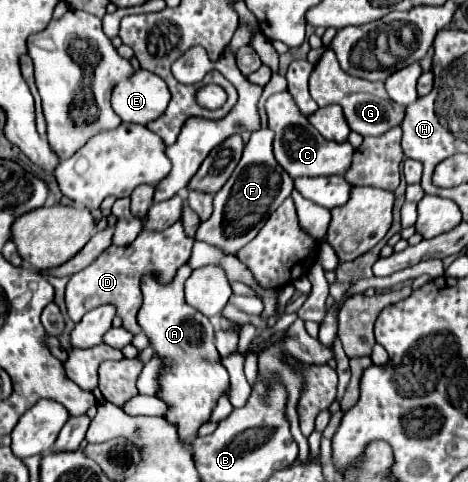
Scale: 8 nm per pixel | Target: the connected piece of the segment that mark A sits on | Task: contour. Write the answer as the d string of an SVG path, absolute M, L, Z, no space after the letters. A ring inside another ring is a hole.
M182 265L168 285L160 285L152 277L144 277L144 303L138 311L138 325L152 341L156 353L166 361L158 391L158 397L168 403L168 413L164 417L178 425L180 439L186 443L194 439L198 427L208 421L216 401L230 391L228 373L220 365L220 355L214 347L214 327L210 319L184 301L184 281L190 277L190 273L192 269Z

